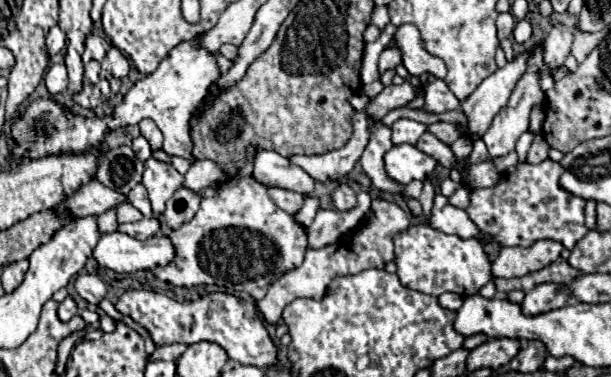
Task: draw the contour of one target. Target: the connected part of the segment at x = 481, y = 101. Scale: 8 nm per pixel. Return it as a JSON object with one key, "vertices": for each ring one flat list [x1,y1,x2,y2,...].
{"vertices":[[526,49,508,61,506,67,492,73,488,79,480,83,480,87,462,103,462,111,468,115,468,129,472,135,482,137,494,115,508,103,516,83,526,73,528,57,534,49]]}

